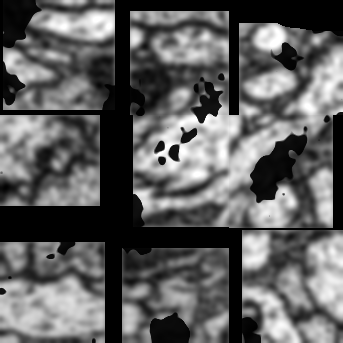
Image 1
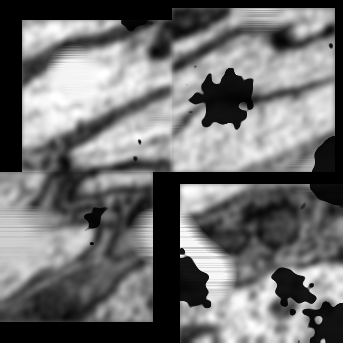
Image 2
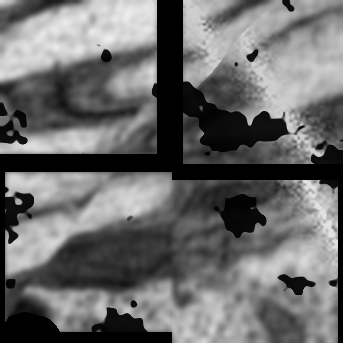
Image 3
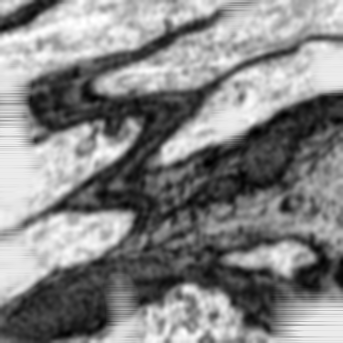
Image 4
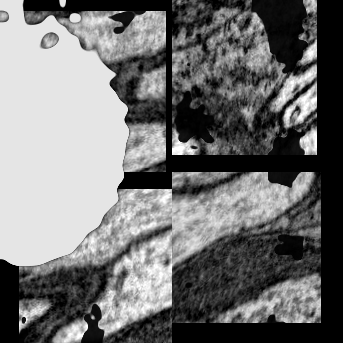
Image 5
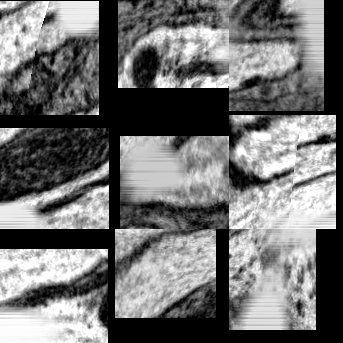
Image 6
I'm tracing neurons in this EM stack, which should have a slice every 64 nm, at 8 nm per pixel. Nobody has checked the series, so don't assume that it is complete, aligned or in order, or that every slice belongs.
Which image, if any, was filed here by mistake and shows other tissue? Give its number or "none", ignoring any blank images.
1

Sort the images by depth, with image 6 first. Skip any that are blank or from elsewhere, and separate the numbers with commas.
6, 2, 3, 4, 5

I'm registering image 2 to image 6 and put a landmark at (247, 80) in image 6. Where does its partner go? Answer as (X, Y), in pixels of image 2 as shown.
(17, 285)

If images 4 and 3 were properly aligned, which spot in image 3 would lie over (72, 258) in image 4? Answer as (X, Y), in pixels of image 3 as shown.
(140, 211)

